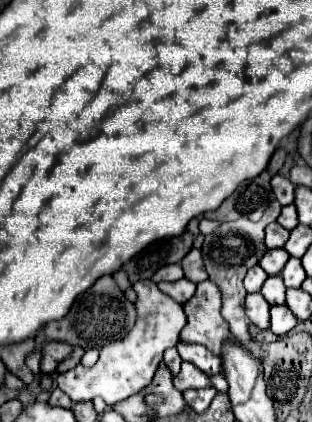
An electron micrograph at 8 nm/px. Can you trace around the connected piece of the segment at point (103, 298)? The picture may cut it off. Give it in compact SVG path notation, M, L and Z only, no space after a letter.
M104 275L86 293L82 293L74 301L70 313L64 319L48 323L38 333L36 341L38 341L38 349L42 349L42 345L46 341L66 341L72 347L92 349L92 347L98 347L102 343L102 339L106 339L106 337L120 337L122 339L134 327L134 321L136 321L134 303L130 303L124 297L124 291L116 285L116 281L110 275Z

